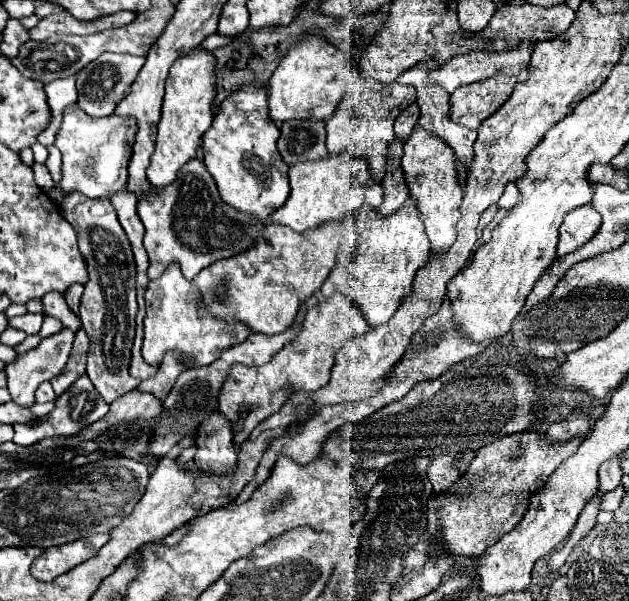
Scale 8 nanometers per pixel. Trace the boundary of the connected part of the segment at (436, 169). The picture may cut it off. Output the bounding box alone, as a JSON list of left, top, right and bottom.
[401,125,463,253]

